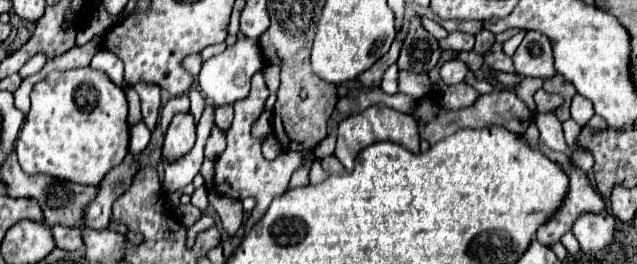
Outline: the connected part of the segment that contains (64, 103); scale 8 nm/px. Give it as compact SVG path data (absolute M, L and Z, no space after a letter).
M86 68L50 72L32 90L32 108L24 118L18 134L18 162L30 176L48 174L74 184L98 184L114 166L118 166L128 154L130 132L128 132L128 102L124 90L118 88L104 72Z

